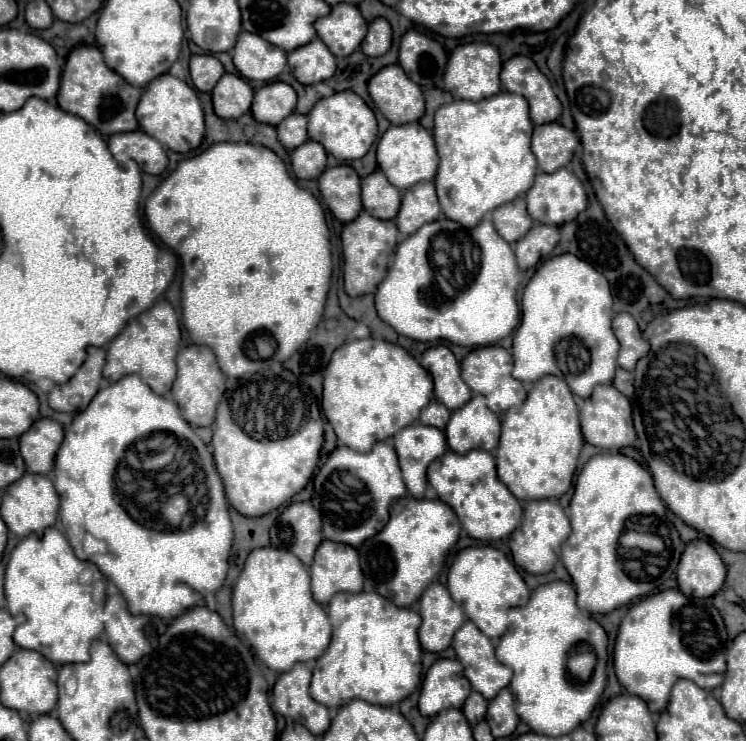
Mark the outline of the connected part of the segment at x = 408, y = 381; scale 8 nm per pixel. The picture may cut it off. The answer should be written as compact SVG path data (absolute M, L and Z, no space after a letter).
M355 339L339 347L323 381L323 411L341 445L355 451L371 451L375 441L391 439L403 427L415 423L433 395L431 375L399 345L383 339Z

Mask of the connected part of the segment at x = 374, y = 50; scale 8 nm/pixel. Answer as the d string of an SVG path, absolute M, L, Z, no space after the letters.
M379 17L369 25L369 33L365 35L361 49L367 57L381 57L391 47L391 25L387 19Z

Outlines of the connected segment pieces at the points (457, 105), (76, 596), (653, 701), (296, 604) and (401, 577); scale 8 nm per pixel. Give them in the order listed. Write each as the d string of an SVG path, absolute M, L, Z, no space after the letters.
M501 91L477 103L455 99L447 105L441 105L435 113L433 137L441 159L435 177L435 187L443 213L449 219L461 223L463 227L475 227L487 213L501 207L501 203L509 203L519 195L525 195L525 191L529 191L529 187L533 185L531 171L533 177L537 173L537 159L531 151L531 133L533 133L533 123L529 119L529 105L525 97L517 93Z
M49 527L43 535L29 535L17 543L5 569L7 611L21 621L13 641L21 649L33 649L51 663L87 663L91 641L103 633L103 605L95 603L91 585L79 583L85 561L77 559L65 535Z
M667 589L637 601L619 625L619 635L613 649L613 663L619 683L627 693L641 697L651 713L659 713L667 707L671 687L677 679L689 679L703 689L715 689L725 679L725 647L727 647L727 631L719 611L703 601L683 595L681 591Z
M253 549L245 561L245 567L233 587L233 625L245 635L245 639L255 649L257 657L273 671L289 671L299 661L319 659L331 643L331 627L325 609L311 595L309 569L285 549Z
M401 497L393 501L389 523L359 547L367 583L397 607L413 605L421 597L421 591L441 571L449 549L459 539L459 531L461 525L457 515L453 515L453 509L439 499Z

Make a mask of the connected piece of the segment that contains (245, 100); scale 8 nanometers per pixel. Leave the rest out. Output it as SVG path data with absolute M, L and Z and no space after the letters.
M225 73L213 89L213 107L221 119L235 119L249 111L253 101L251 85L239 77Z

